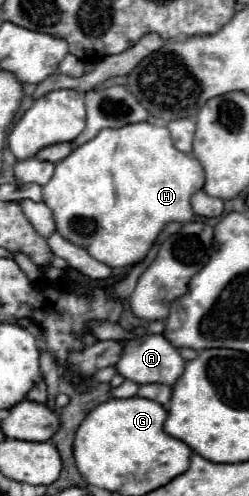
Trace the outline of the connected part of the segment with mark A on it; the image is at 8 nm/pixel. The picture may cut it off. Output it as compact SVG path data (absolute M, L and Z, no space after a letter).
M147 335L127 341L117 363L119 375L135 381L137 385L173 385L181 377L183 369L185 361L165 335Z

